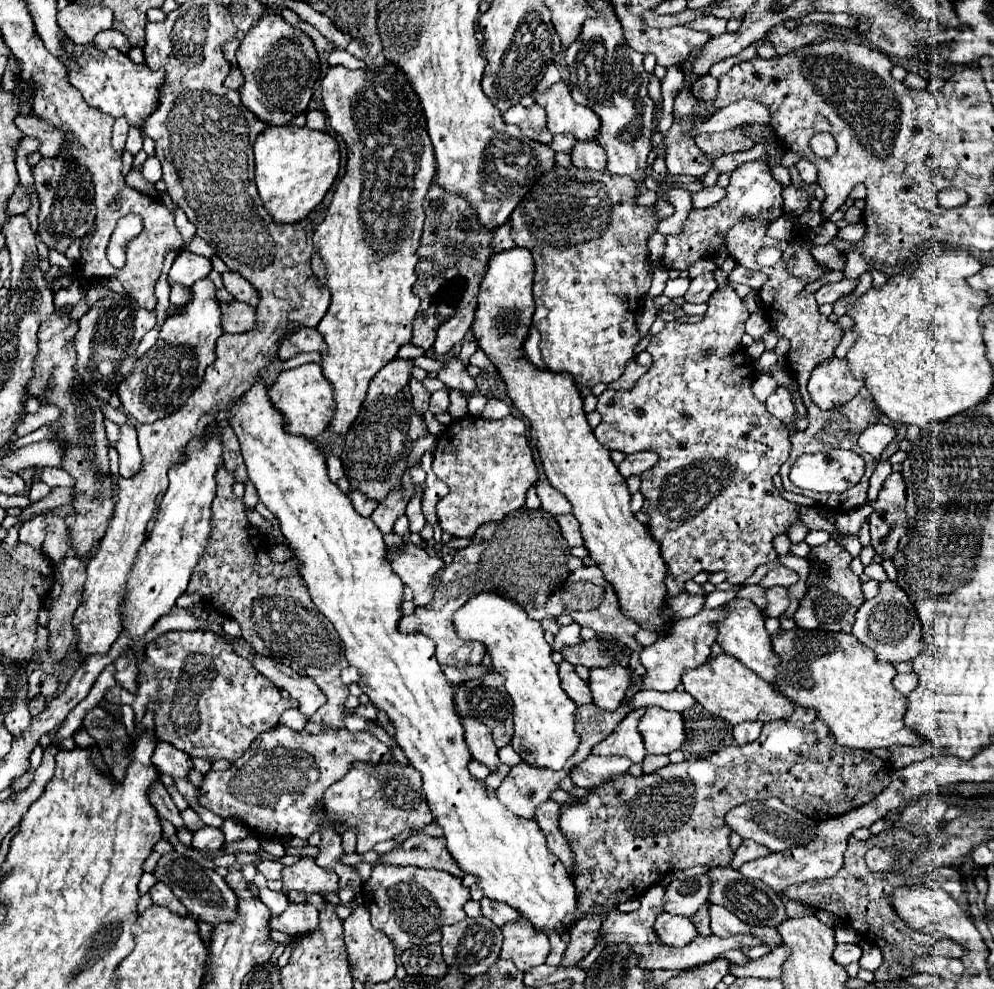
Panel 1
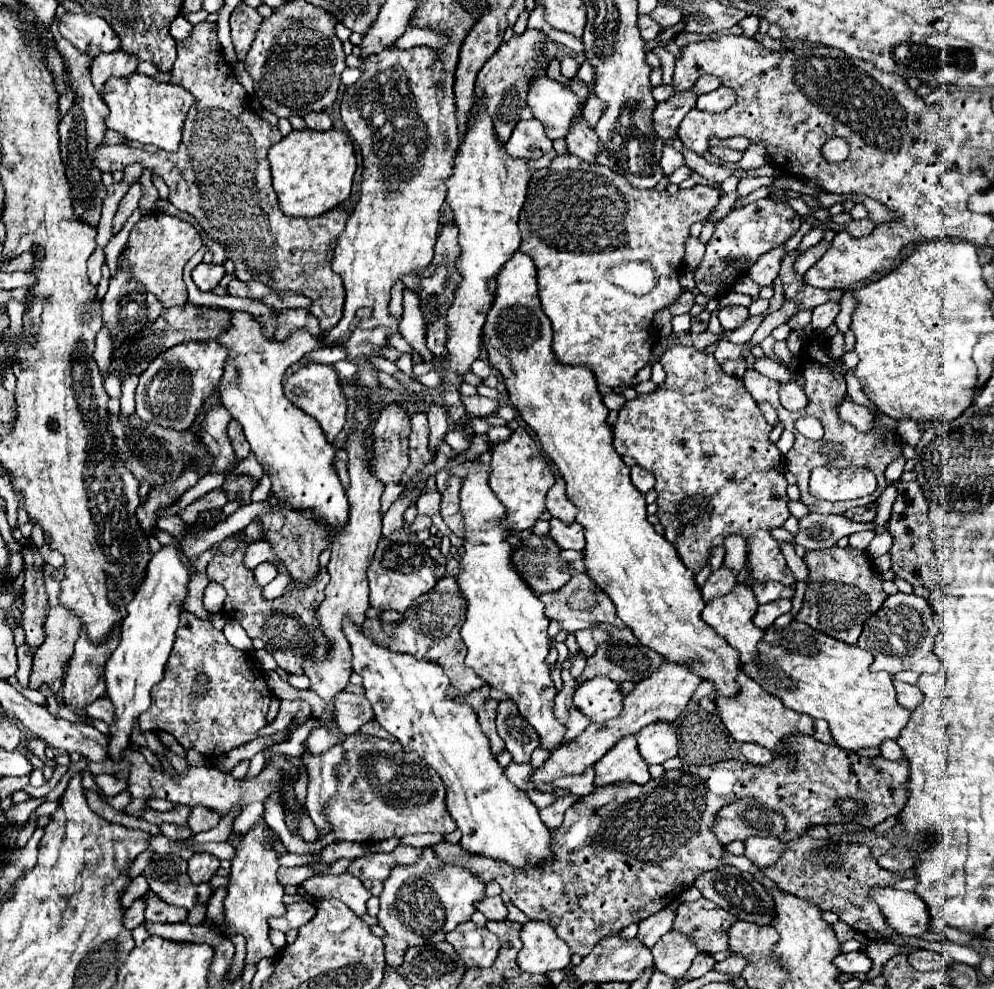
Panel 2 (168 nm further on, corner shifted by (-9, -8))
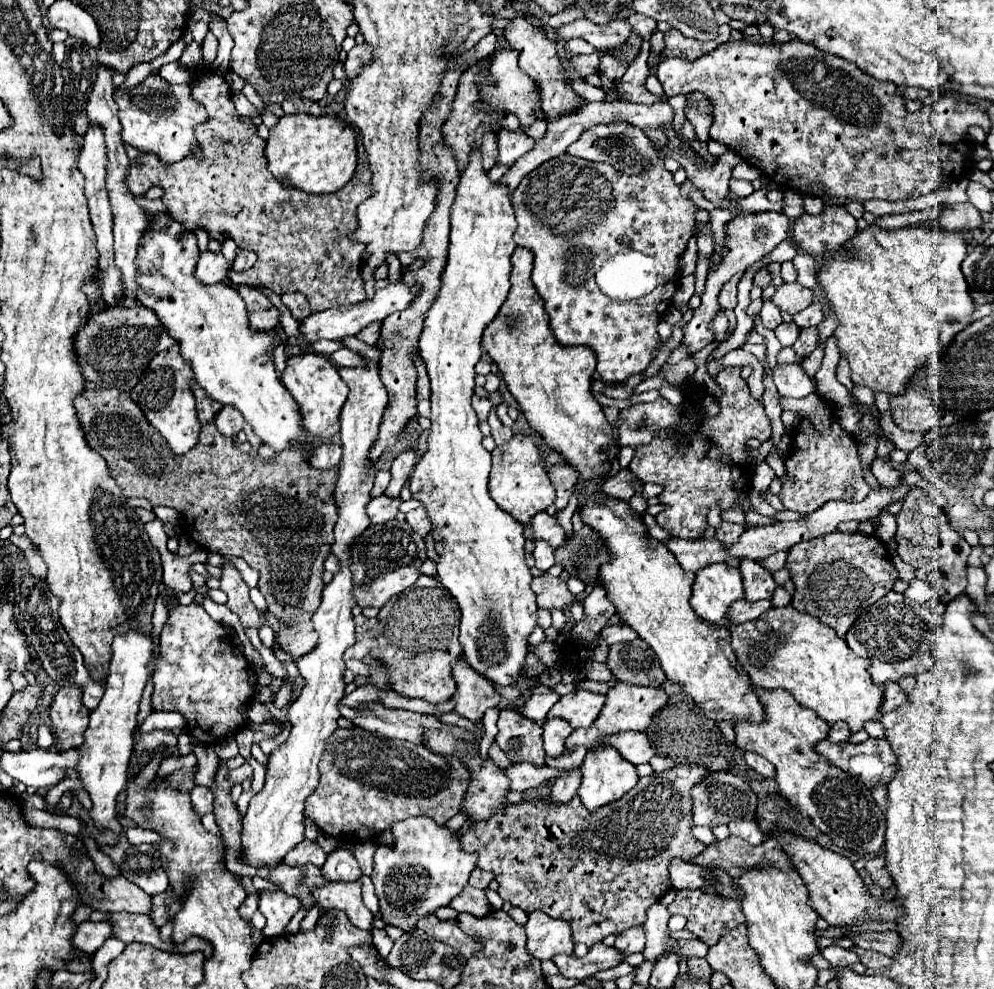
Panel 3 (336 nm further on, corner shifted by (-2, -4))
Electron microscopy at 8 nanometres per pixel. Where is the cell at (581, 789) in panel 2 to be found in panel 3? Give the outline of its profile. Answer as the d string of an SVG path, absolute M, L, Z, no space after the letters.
M519 762L519 764L513 764L513 766L507 766L503 768L505 774L509 774L509 790L513 792L525 792L525 790L531 790L531 788L537 788L539 784L543 782L549 782L551 778L559 776L563 770L557 770L557 768L549 768L549 766L533 766L529 762Z

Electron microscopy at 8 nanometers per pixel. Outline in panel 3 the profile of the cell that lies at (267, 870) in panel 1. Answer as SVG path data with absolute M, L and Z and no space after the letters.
M305 838L293 850L289 850L289 854L283 858L283 862L289 866L305 866L305 864L323 866L325 858L327 858L327 854L323 852L323 848L317 842Z

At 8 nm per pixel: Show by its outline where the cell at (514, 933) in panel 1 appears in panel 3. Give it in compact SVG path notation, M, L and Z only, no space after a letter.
M531 912L525 924L527 950L537 960L551 960L557 954L573 954L571 926L565 920L547 916L545 912Z

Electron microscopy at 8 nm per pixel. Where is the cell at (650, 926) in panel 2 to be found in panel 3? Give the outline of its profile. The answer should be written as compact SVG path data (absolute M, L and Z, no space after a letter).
M635 926L635 928L629 928L629 930L621 932L615 938L613 948L621 950L621 954L625 954L625 956L635 954L635 952L643 952L643 948L645 948L645 932L643 932L643 928Z

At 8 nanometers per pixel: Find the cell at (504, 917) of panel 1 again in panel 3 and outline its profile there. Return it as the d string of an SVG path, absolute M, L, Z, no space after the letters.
M465 886L465 890L453 900L449 902L449 908L457 910L457 912L471 912L473 916L485 916L489 912L489 902L483 890L477 890L473 886Z

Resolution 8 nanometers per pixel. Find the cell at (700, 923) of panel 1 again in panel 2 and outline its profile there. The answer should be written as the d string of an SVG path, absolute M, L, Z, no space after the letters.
M700 898L698 902L684 902L678 906L674 930L692 936L700 952L716 954L728 948L728 928L732 922L736 922L732 914Z

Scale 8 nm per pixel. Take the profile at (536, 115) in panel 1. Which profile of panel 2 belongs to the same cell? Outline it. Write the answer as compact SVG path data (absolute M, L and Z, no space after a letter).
M520 120L514 126L510 140L506 142L506 150L512 154L512 158L536 160L552 150L552 140L544 134L540 120Z

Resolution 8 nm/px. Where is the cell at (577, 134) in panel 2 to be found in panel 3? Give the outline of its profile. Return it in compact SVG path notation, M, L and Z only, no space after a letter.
M515 16L513 20L507 22L507 26L503 28L503 38L511 44L513 50L519 52L519 66L523 72L527 72L531 78L539 80L541 86L541 102L543 102L543 110L547 114L547 122L553 122L565 114L571 114L573 108L577 106L577 102L583 102L583 98L579 94L575 94L571 90L571 86L567 86L561 78L563 74L567 74L567 70L563 68L557 50L553 46L553 42L547 38L545 30L529 24L525 18Z

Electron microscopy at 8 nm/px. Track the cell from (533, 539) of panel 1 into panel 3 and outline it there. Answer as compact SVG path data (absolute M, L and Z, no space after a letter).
M421 574L413 586L391 598L375 618L355 616L355 636L357 642L345 652L345 662L353 670L357 686L369 684L369 664L363 658L371 656L381 660L389 674L389 688L401 696L421 698L431 704L453 696L451 664L463 652L459 644L459 608L437 578Z

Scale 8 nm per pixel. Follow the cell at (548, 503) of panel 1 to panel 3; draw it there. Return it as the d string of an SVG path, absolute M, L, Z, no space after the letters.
M559 462L553 466L547 466L547 474L557 492L555 506L557 506L557 510L563 510L573 494L573 486L577 482L577 470L573 470L573 466L569 466L565 462Z

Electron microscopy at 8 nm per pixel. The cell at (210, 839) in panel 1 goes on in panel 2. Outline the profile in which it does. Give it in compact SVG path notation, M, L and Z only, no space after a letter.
M196 852L188 860L188 874L194 884L210 880L210 876L220 868L220 860L208 852Z

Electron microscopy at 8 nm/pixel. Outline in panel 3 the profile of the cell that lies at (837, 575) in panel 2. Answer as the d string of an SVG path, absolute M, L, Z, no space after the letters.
M839 532L825 534L801 542L789 550L787 564L791 580L795 584L793 608L807 612L833 628L837 636L845 636L853 620L873 602L891 592L893 584L899 580L893 562L887 556L885 544L877 536L867 536L861 532Z

